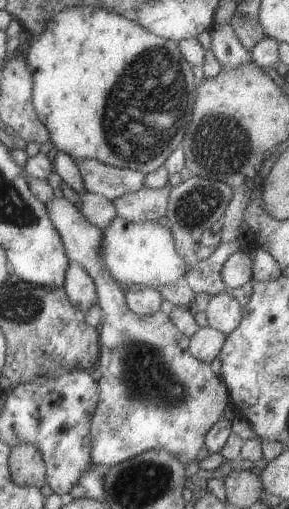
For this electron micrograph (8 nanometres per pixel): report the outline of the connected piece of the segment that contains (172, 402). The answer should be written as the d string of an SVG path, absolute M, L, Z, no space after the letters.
M53 196L44 203L44 208L54 230L60 236L69 262L78 262L92 278L98 296L97 305L103 313L99 330L100 356L96 364L101 372L97 381L99 400L91 416L89 428L91 463L110 467L141 452L164 448L182 464L198 464L200 460L196 459L196 455L204 445L204 435L222 417L222 410L229 402L224 382L218 374L212 372L210 363L200 362L190 354L189 338L172 324L166 313L159 310L150 316L138 316L128 310L125 291L112 280L100 260L102 229L92 226L72 202L64 197Z

